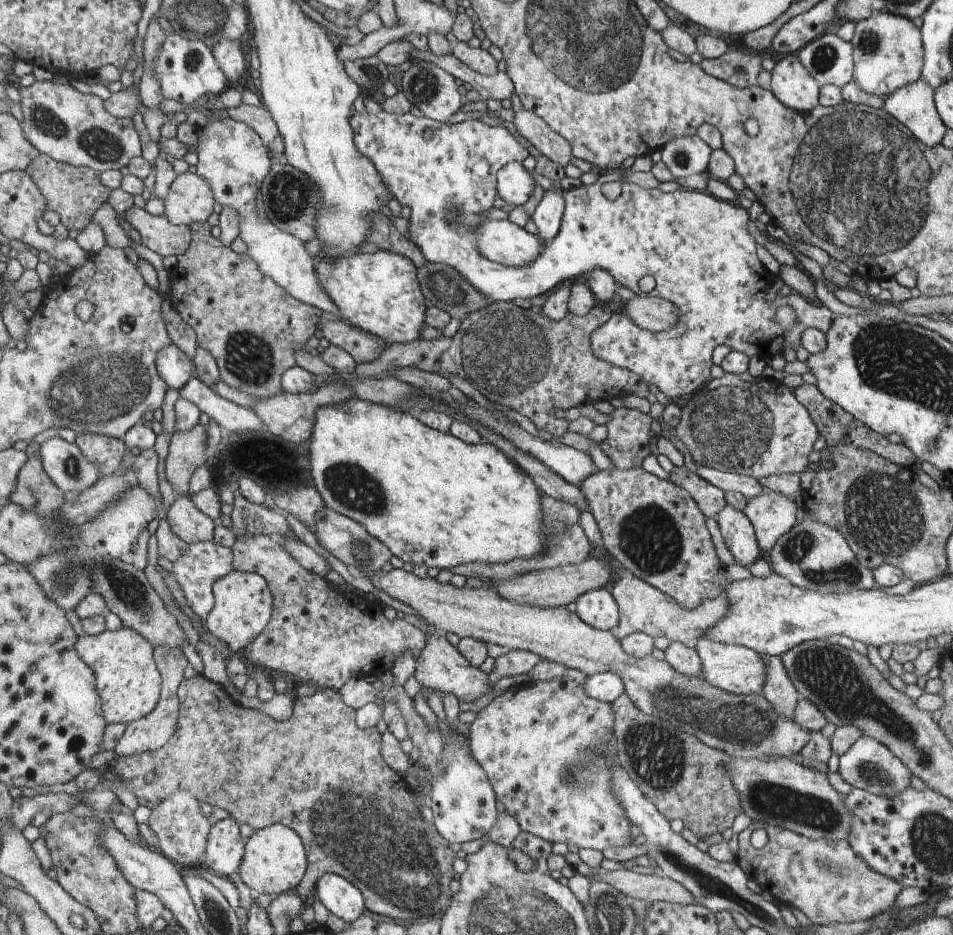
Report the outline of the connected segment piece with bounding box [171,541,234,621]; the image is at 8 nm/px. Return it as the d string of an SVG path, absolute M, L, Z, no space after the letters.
M204 541L189 545L185 554L174 562L174 571L171 574L184 591L190 608L204 621L215 604L215 580L222 579L232 570L234 570L232 548L216 544L214 541Z

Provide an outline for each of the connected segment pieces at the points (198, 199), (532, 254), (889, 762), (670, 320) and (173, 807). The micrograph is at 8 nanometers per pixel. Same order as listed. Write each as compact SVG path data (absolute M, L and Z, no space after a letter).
M198 172L178 175L163 198L164 216L172 224L183 225L208 220L214 208L213 189Z
M510 219L485 220L472 234L479 236L479 251L504 266L523 267L542 255L542 242Z
M862 735L851 747L839 756L839 771L844 782L853 787L867 790L879 797L899 795L910 787L913 772L879 740Z
M639 294L635 300L627 301L625 312L640 328L650 332L669 331L680 323L679 308L672 301L652 294Z
M177 792L151 811L148 826L160 840L157 850L178 867L202 867L211 824L200 813L199 804L200 801L192 793Z

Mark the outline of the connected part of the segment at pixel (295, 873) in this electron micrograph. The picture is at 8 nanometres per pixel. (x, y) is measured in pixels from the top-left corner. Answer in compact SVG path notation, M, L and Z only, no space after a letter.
M274 823L258 829L247 842L247 854L243 866L239 868L240 876L254 895L270 895L274 898L292 891L303 880L306 872L306 852L298 834L283 823Z

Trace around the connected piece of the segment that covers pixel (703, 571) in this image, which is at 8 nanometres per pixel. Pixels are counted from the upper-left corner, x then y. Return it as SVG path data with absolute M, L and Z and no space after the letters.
M642 467L597 470L579 484L579 489L601 530L603 546L614 556L618 567L655 586L687 609L696 608L702 600L714 598L726 590L724 586L729 580L726 580L724 568L706 530L706 518L687 489L670 480L660 479Z

